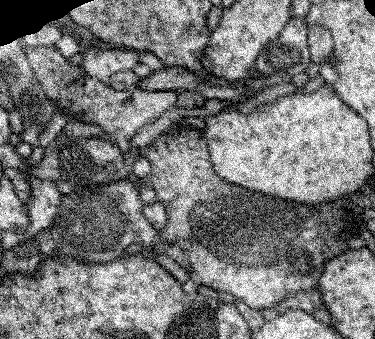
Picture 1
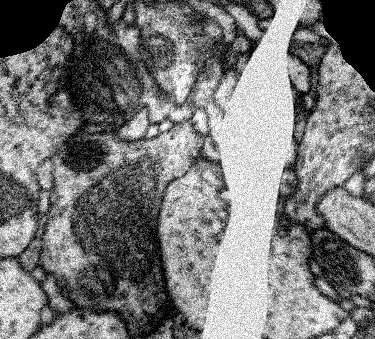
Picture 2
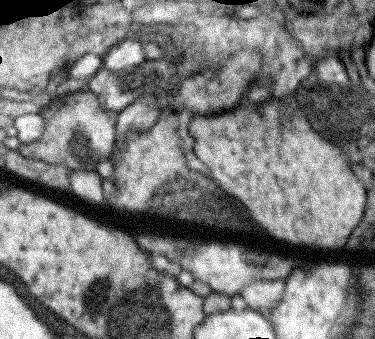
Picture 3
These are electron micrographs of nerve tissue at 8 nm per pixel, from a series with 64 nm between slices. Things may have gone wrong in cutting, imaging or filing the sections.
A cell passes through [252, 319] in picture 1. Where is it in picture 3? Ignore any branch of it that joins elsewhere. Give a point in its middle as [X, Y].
[215, 302]

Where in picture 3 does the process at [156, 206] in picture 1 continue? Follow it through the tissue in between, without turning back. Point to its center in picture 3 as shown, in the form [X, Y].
[88, 187]

